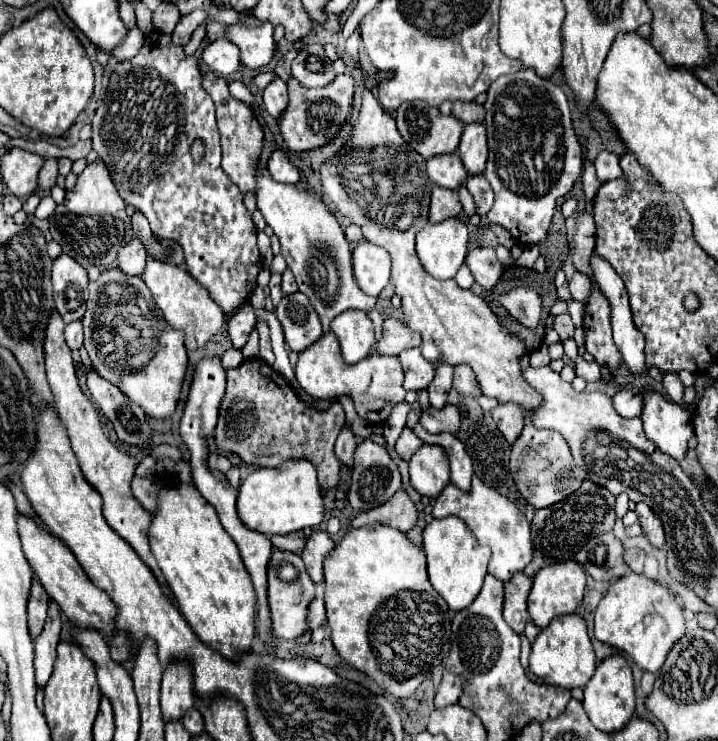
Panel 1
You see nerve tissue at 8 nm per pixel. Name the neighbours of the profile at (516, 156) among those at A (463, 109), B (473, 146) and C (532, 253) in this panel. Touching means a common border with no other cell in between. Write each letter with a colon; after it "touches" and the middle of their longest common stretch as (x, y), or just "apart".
A: touches (484, 114)
B: touches (487, 147)
C: touches (530, 245)

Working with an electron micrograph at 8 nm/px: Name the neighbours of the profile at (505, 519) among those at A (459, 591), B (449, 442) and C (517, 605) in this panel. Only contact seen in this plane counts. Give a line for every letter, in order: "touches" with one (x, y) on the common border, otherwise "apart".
A: touches (472, 534)
B: touches (463, 488)
C: touches (513, 574)

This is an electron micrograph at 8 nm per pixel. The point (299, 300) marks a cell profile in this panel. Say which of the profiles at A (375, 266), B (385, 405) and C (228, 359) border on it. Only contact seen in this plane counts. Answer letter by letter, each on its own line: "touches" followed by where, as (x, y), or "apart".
A: apart
B: touches (311, 344)
C: apart

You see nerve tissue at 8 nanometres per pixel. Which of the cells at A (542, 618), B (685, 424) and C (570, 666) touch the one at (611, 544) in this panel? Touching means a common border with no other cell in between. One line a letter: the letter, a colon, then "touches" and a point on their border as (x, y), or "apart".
A: touches (582, 566)
B: apart
C: apart

